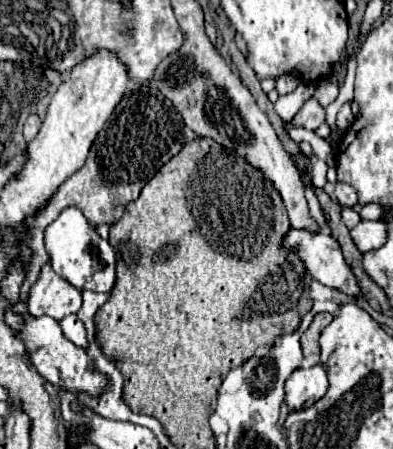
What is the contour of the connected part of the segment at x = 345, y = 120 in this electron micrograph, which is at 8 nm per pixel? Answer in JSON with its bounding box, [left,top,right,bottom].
[336,102,354,130]

